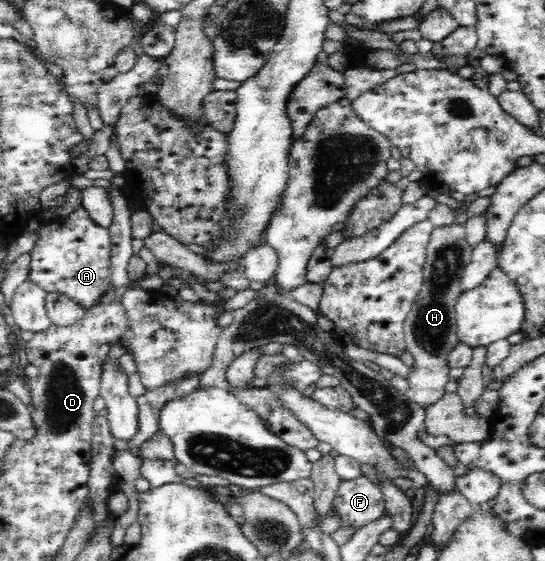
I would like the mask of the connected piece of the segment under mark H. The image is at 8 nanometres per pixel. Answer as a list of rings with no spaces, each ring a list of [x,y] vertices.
[[[465,224],[434,227],[426,248],[426,264],[423,268],[424,285],[412,310],[403,322],[408,353],[414,357],[406,380],[406,397],[426,410],[436,404],[446,392],[444,386],[450,380],[447,365],[448,353],[458,344],[455,304],[460,289],[464,267],[471,261],[473,248],[466,240]]]

